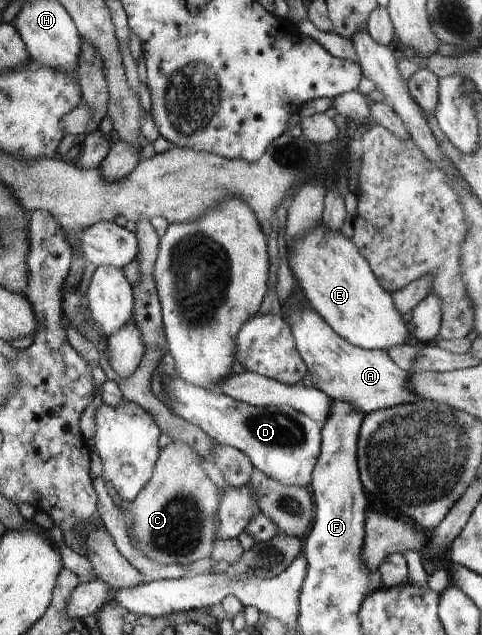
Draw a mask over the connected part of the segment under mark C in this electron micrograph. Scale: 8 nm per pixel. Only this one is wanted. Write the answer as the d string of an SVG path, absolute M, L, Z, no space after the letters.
M172 441L160 449L149 481L127 506L133 513L132 535L149 561L190 564L213 555L215 513L222 497L201 467L202 460L184 441Z

